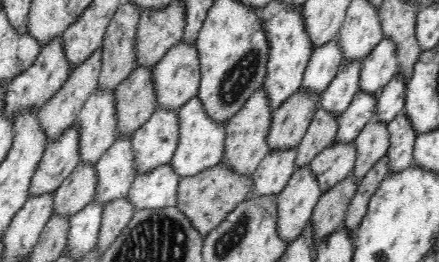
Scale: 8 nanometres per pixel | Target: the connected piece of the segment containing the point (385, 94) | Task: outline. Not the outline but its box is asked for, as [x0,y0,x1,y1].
[373,76,406,125]

